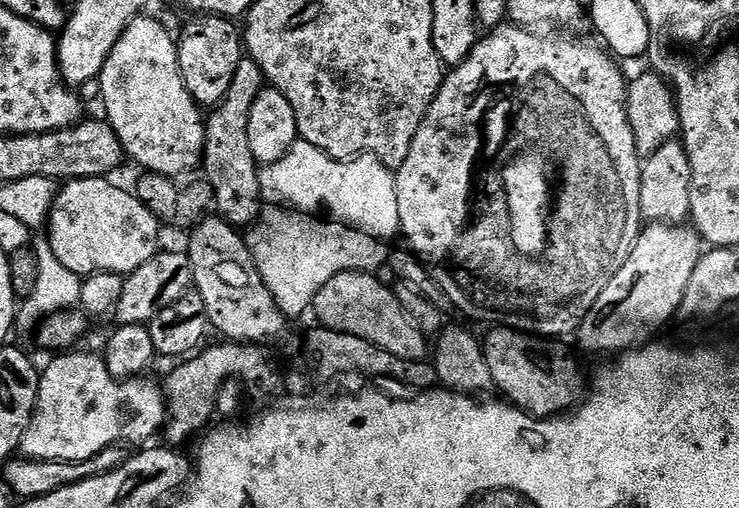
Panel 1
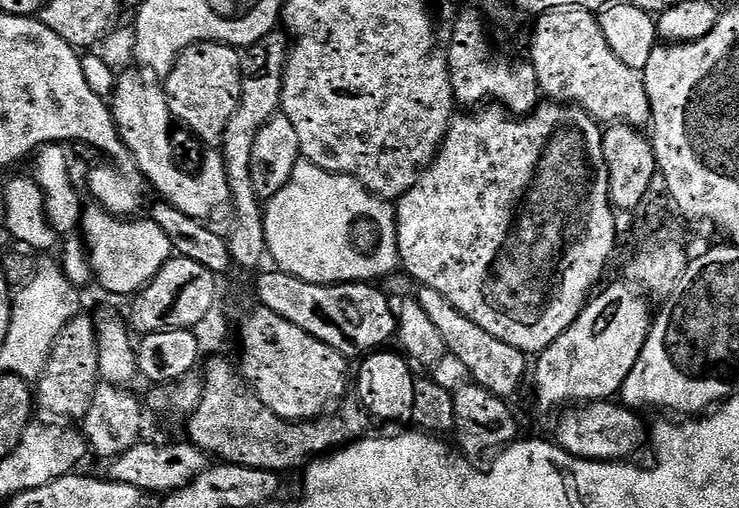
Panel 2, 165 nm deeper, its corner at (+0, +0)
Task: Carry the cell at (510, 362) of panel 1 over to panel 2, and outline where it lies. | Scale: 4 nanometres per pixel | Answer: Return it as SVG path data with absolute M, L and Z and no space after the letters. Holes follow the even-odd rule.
M593 400L586 404L569 407L559 413L560 421L556 424L556 436L561 448L572 456L583 460L615 460L628 462L640 451L645 451L650 432L640 421L641 413L623 403L612 400Z

